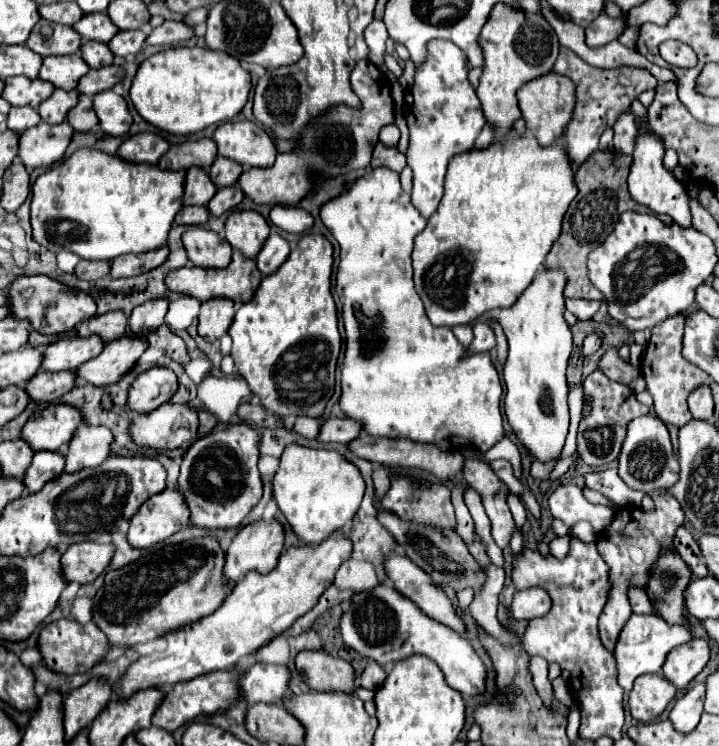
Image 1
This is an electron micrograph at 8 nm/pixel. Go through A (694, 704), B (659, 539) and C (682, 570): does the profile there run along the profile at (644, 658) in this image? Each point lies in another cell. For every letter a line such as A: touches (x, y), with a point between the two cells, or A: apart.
A: apart
B: touches (620, 631)
C: touches (671, 623)

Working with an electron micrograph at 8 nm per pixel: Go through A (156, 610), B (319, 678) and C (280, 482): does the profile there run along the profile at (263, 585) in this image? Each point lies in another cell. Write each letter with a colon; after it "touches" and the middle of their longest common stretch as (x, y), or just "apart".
A: touches (202, 617)
B: apart
C: touches (319, 543)

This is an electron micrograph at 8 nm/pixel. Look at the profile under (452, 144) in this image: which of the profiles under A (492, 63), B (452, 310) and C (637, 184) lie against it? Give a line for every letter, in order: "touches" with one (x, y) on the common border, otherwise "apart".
A: touches (480, 105)
B: touches (444, 179)
C: apart

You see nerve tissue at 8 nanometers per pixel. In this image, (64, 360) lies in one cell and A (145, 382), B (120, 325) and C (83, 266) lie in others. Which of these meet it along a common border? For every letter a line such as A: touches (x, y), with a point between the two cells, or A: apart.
A: apart
B: touches (93, 334)
C: apart

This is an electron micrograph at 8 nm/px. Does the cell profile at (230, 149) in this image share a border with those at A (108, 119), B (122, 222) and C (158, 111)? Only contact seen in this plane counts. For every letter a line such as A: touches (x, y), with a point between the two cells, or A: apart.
A: apart
B: apart
C: touches (226, 120)

